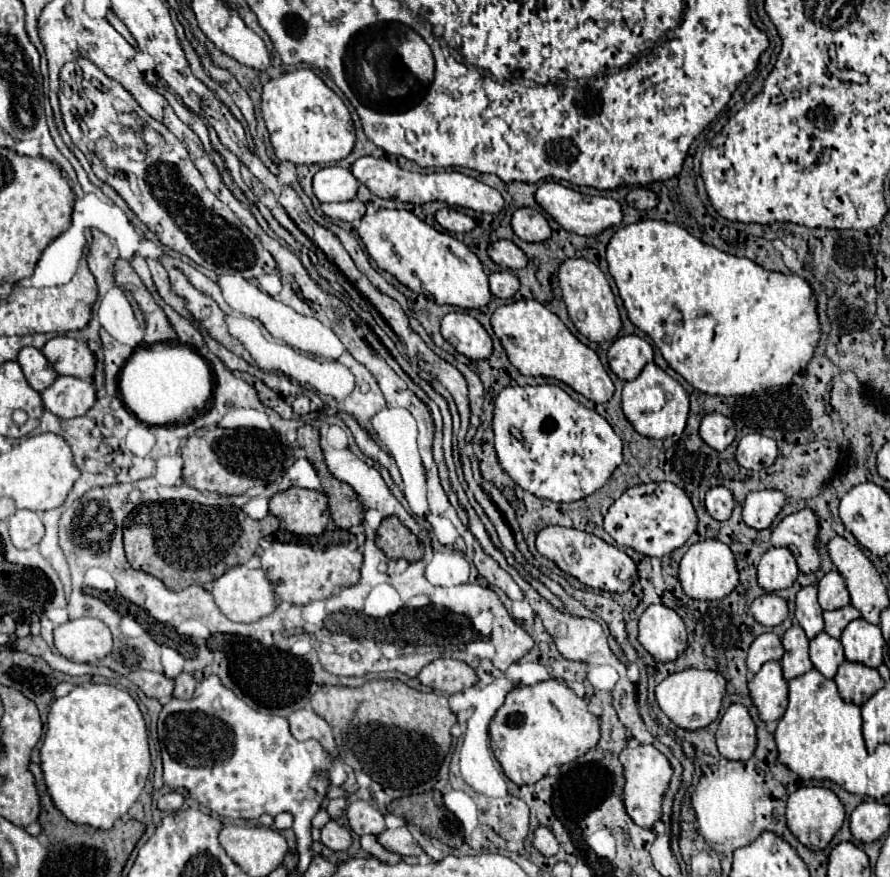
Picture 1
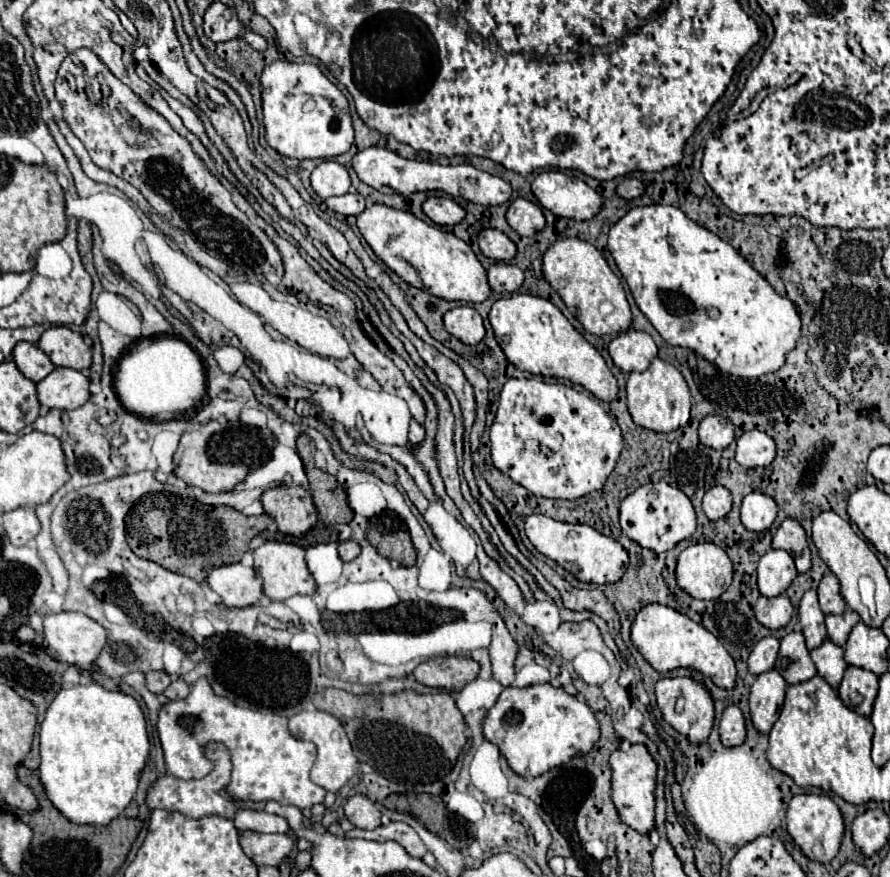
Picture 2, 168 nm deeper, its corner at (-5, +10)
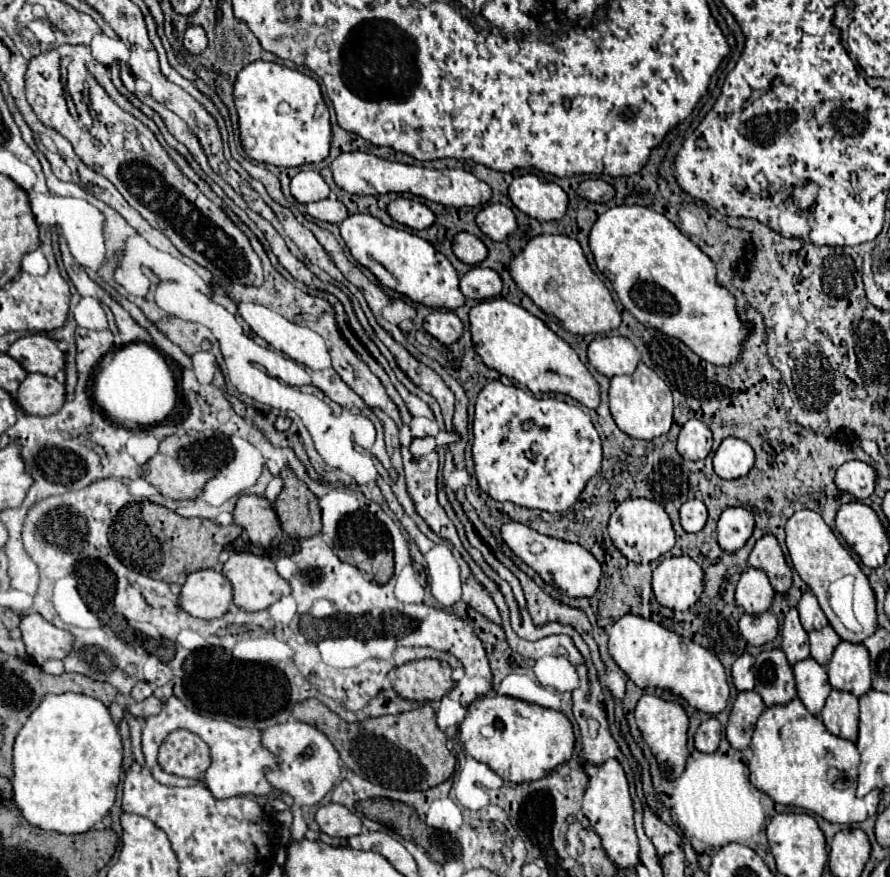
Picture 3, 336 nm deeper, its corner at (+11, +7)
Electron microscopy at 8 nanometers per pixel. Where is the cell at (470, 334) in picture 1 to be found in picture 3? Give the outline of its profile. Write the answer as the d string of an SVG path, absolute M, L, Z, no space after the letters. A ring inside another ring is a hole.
M432 311L424 319L424 329L436 337L440 343L450 345L462 335L462 321L452 311Z

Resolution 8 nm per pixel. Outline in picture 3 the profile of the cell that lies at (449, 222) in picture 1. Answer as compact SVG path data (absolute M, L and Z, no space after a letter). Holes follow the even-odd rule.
M398 197L392 203L388 203L386 211L394 221L398 221L414 231L430 227L436 219L434 213L424 203L420 203L416 199L404 199L404 197Z

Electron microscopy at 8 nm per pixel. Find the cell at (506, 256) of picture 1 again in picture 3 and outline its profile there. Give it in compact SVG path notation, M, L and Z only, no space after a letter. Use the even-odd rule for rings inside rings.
M458 233L458 235L454 235L454 239L452 239L452 251L454 251L454 255L462 263L468 263L468 265L478 265L488 255L486 245L478 237L474 237L470 233Z

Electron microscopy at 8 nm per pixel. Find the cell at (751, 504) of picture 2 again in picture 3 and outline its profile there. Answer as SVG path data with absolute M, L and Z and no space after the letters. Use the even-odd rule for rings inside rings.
M728 507L718 521L718 545L726 553L736 553L750 539L754 529L754 517L744 507Z

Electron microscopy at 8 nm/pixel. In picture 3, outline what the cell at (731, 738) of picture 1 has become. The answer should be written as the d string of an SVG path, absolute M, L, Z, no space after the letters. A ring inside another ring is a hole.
M710 717L698 727L694 735L694 747L700 753L714 753L718 749L718 743L720 743L720 723L714 717Z

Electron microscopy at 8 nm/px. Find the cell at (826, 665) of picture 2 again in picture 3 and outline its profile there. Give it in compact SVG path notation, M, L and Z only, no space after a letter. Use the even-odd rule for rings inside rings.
M808 657L794 665L794 677L796 677L798 699L812 715L818 717L832 691L826 669L820 667L812 657Z

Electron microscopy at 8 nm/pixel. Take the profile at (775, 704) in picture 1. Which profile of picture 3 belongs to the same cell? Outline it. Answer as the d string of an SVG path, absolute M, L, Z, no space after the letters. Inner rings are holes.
M756 691L738 693L726 727L726 737L734 749L746 751L750 747L754 725L764 709L764 701Z

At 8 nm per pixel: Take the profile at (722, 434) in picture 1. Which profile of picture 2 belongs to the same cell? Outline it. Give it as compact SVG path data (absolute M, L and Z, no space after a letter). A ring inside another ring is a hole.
M706 416L698 428L700 442L714 450L724 450L734 442L734 424L721 416Z

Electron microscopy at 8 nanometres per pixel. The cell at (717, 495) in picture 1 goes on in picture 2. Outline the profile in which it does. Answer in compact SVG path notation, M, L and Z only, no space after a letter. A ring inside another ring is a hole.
M712 486L706 494L704 494L704 502L702 502L702 508L706 512L706 516L710 520L720 520L724 518L730 508L732 508L732 494L728 488L724 486Z

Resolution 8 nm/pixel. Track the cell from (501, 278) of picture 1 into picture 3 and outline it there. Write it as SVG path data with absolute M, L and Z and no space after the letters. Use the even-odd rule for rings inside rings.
M472 267L462 279L460 279L460 291L464 297L482 301L492 299L500 295L502 291L502 279L494 269L484 267Z

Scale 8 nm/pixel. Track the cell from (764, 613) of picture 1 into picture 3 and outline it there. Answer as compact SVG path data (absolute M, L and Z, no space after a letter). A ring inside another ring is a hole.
M770 611L764 615L742 615L740 635L748 645L764 645L768 641L774 641L774 637L778 635L778 621Z

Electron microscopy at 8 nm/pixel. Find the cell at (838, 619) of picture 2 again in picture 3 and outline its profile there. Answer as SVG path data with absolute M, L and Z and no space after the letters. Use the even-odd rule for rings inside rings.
M830 625L820 629L820 631L812 631L810 633L810 655L812 655L812 659L820 665L826 665L838 643L840 643L840 637L836 635L836 631L832 631Z

